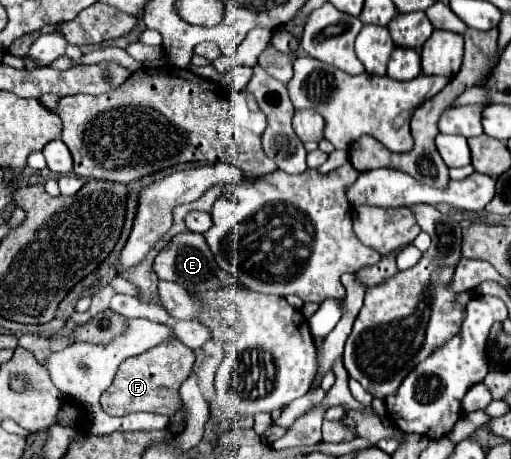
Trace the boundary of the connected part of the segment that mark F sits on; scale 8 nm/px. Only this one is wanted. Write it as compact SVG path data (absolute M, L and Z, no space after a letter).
M173 338L143 352L141 356L127 358L119 366L109 390L103 392L101 408L109 416L125 416L131 412L155 412L171 416L181 406L179 386L189 378L193 362L195 362L193 350Z

